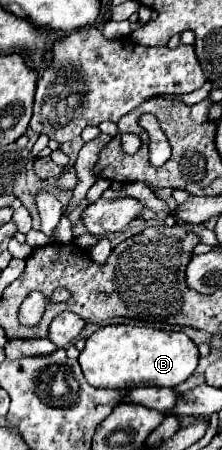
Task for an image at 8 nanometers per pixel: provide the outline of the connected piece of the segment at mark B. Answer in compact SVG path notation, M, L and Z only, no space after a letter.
M107 325L95 331L79 355L79 365L89 385L101 389L131 389L143 385L177 387L199 363L197 345L177 331L159 331L135 325Z

